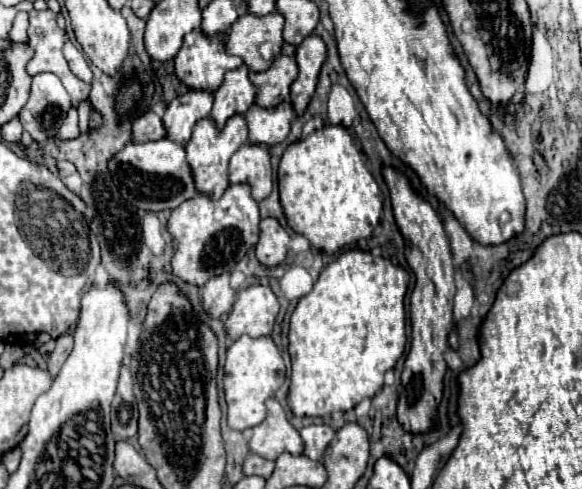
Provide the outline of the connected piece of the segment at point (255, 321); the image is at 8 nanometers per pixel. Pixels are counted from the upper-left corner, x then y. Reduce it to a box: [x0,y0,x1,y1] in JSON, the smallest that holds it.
[225,285,279,341]

